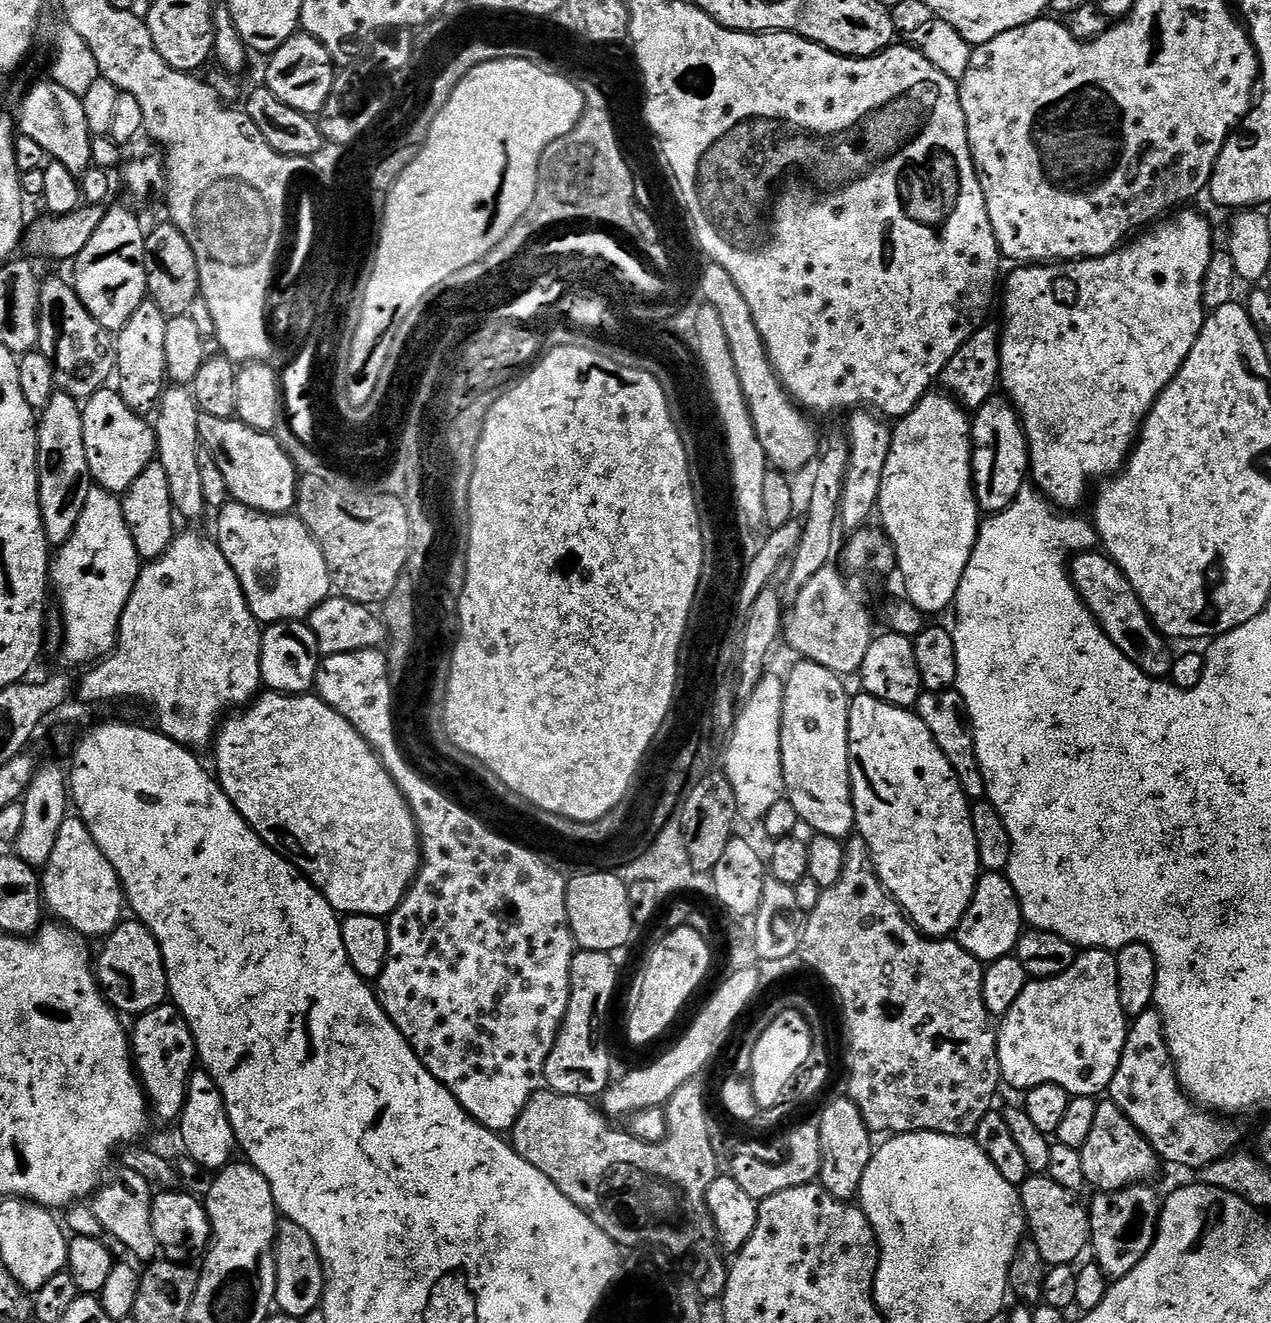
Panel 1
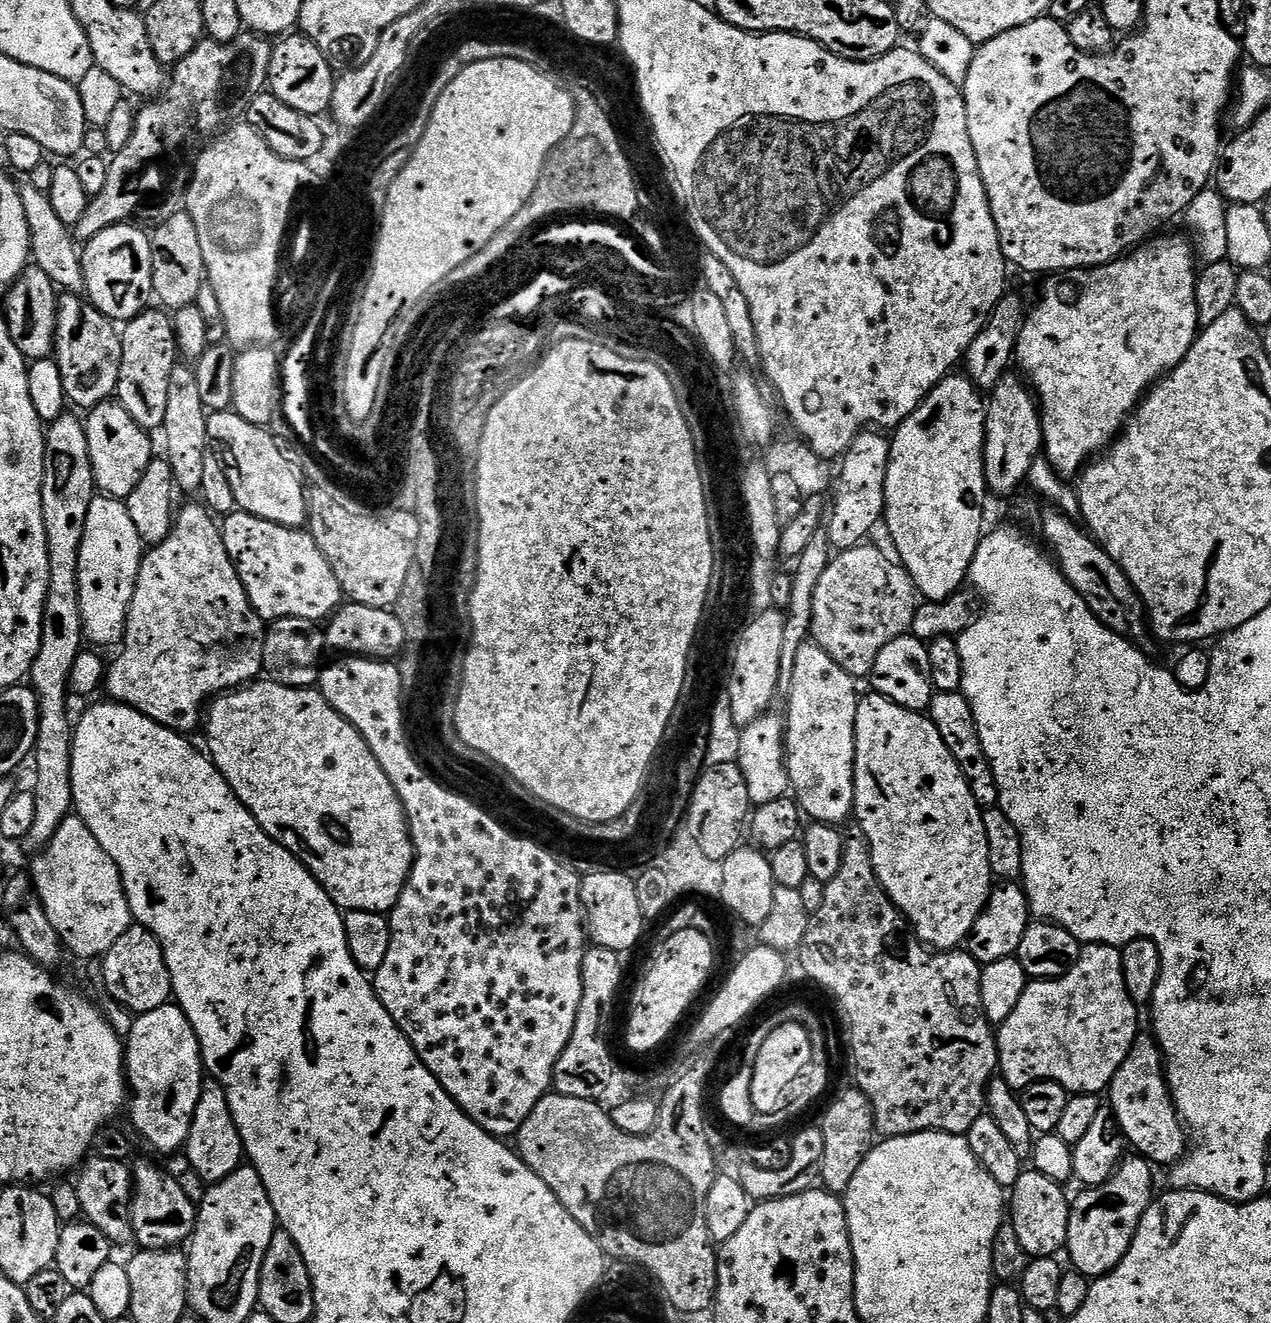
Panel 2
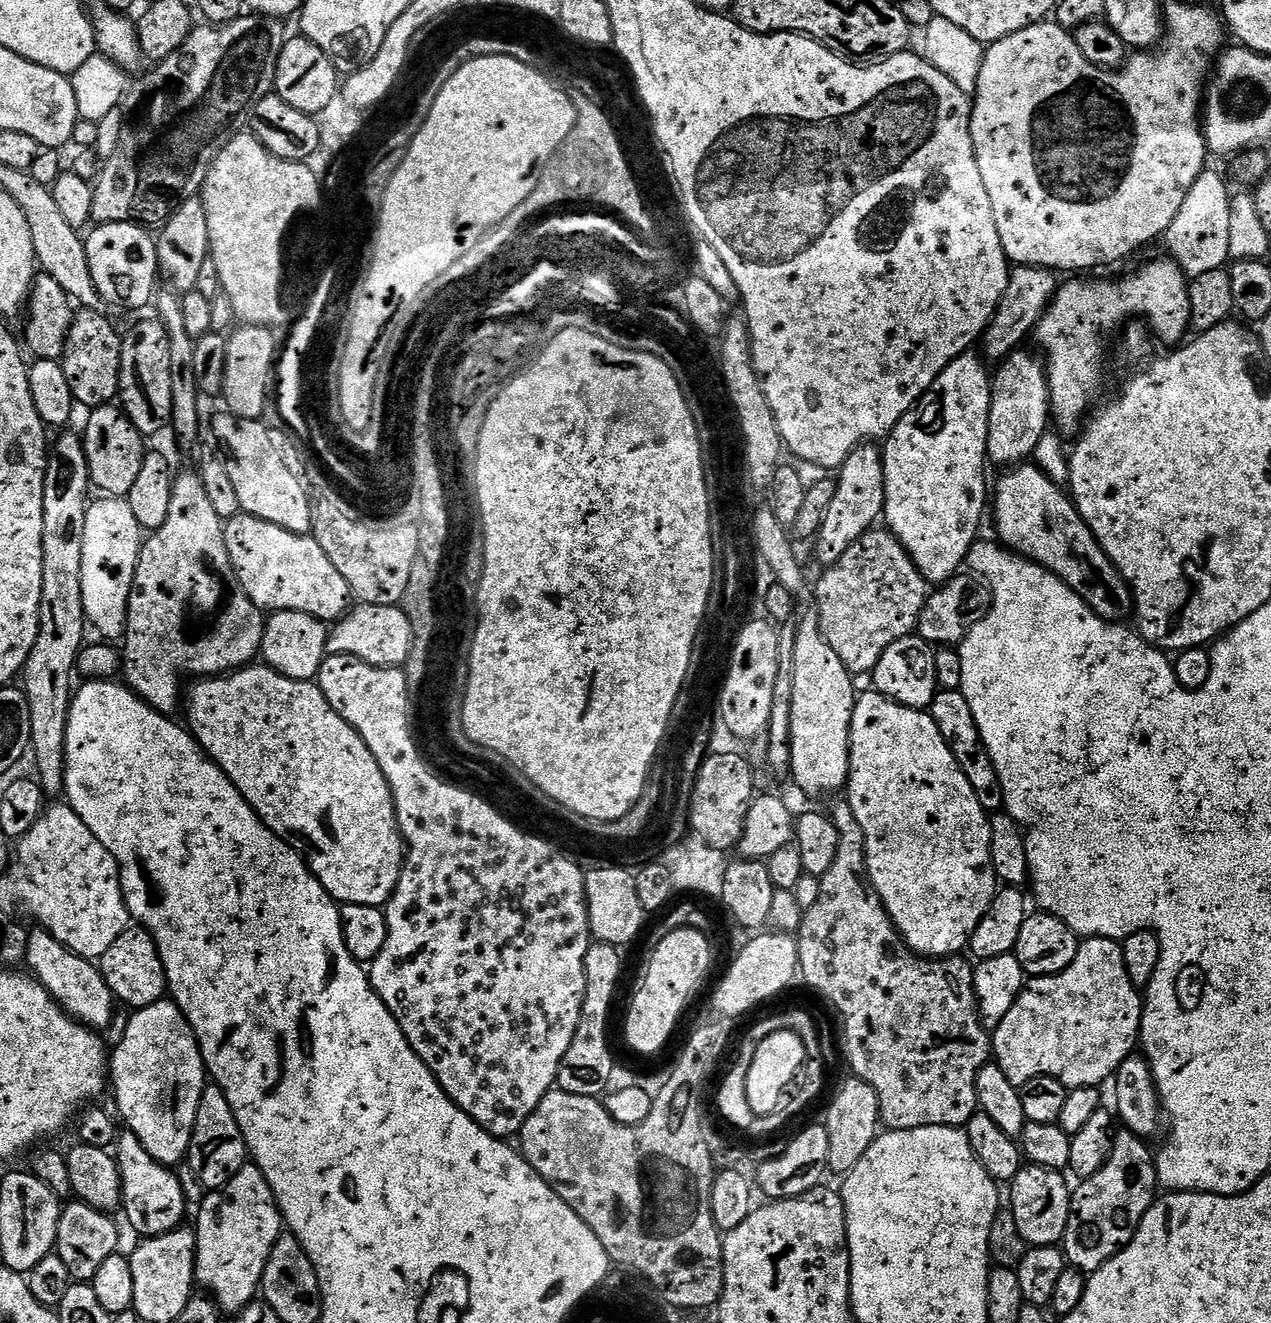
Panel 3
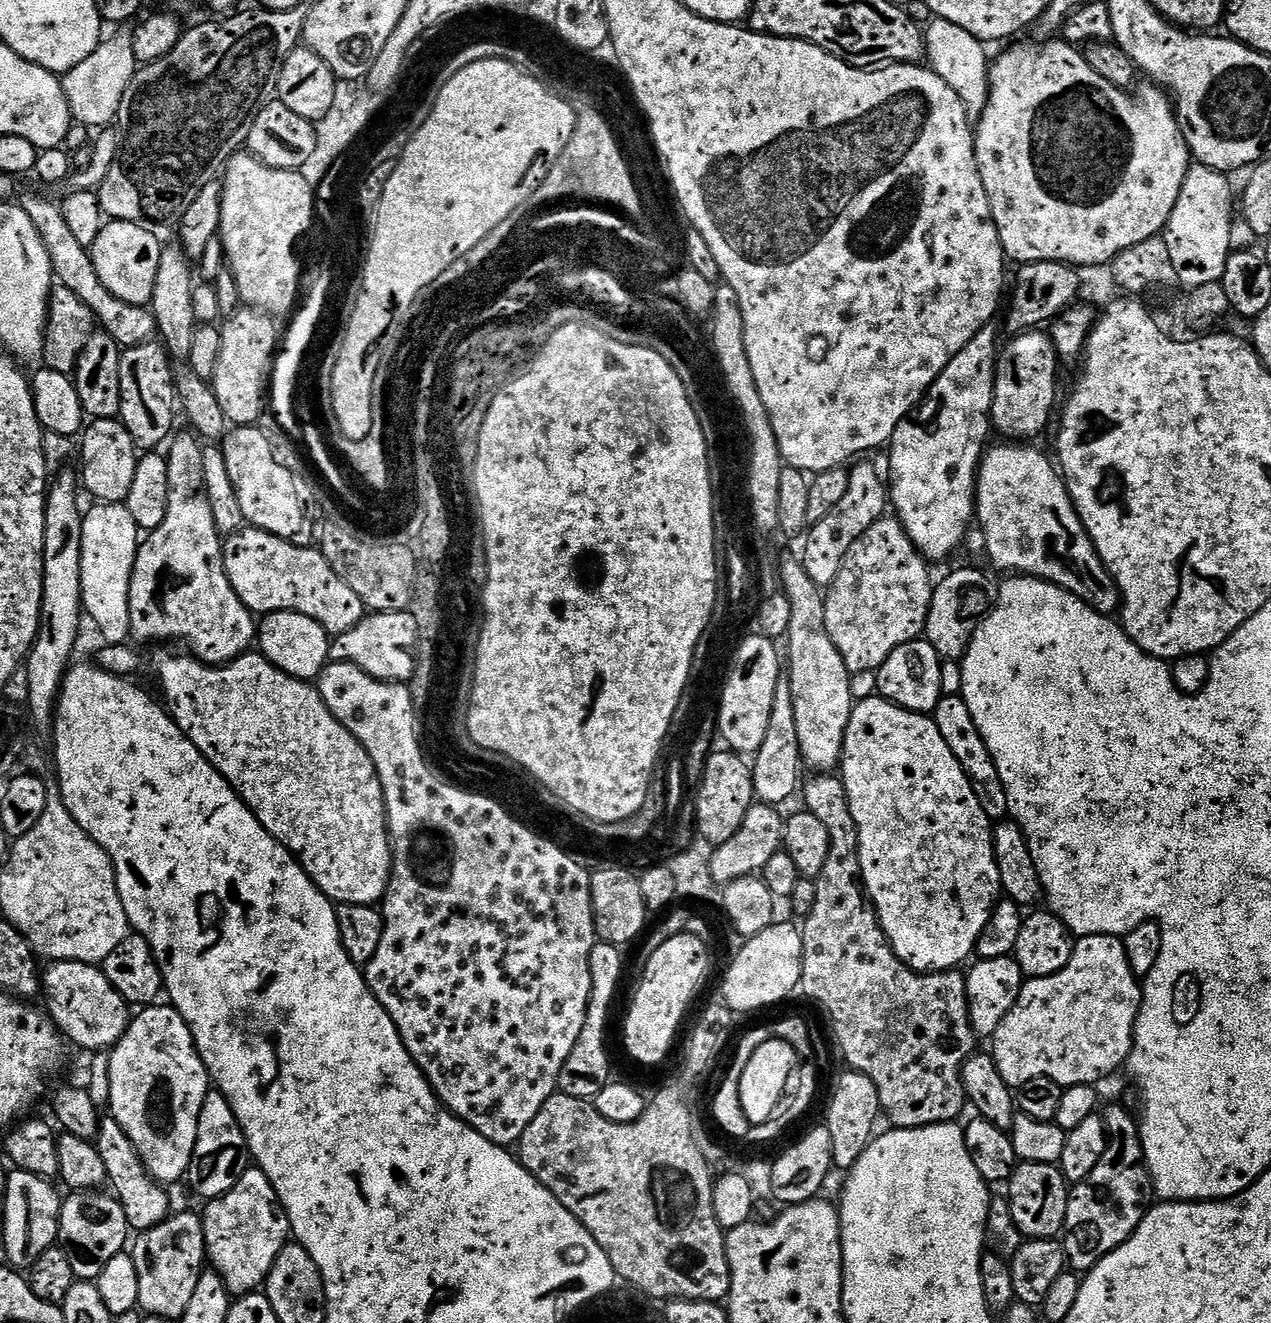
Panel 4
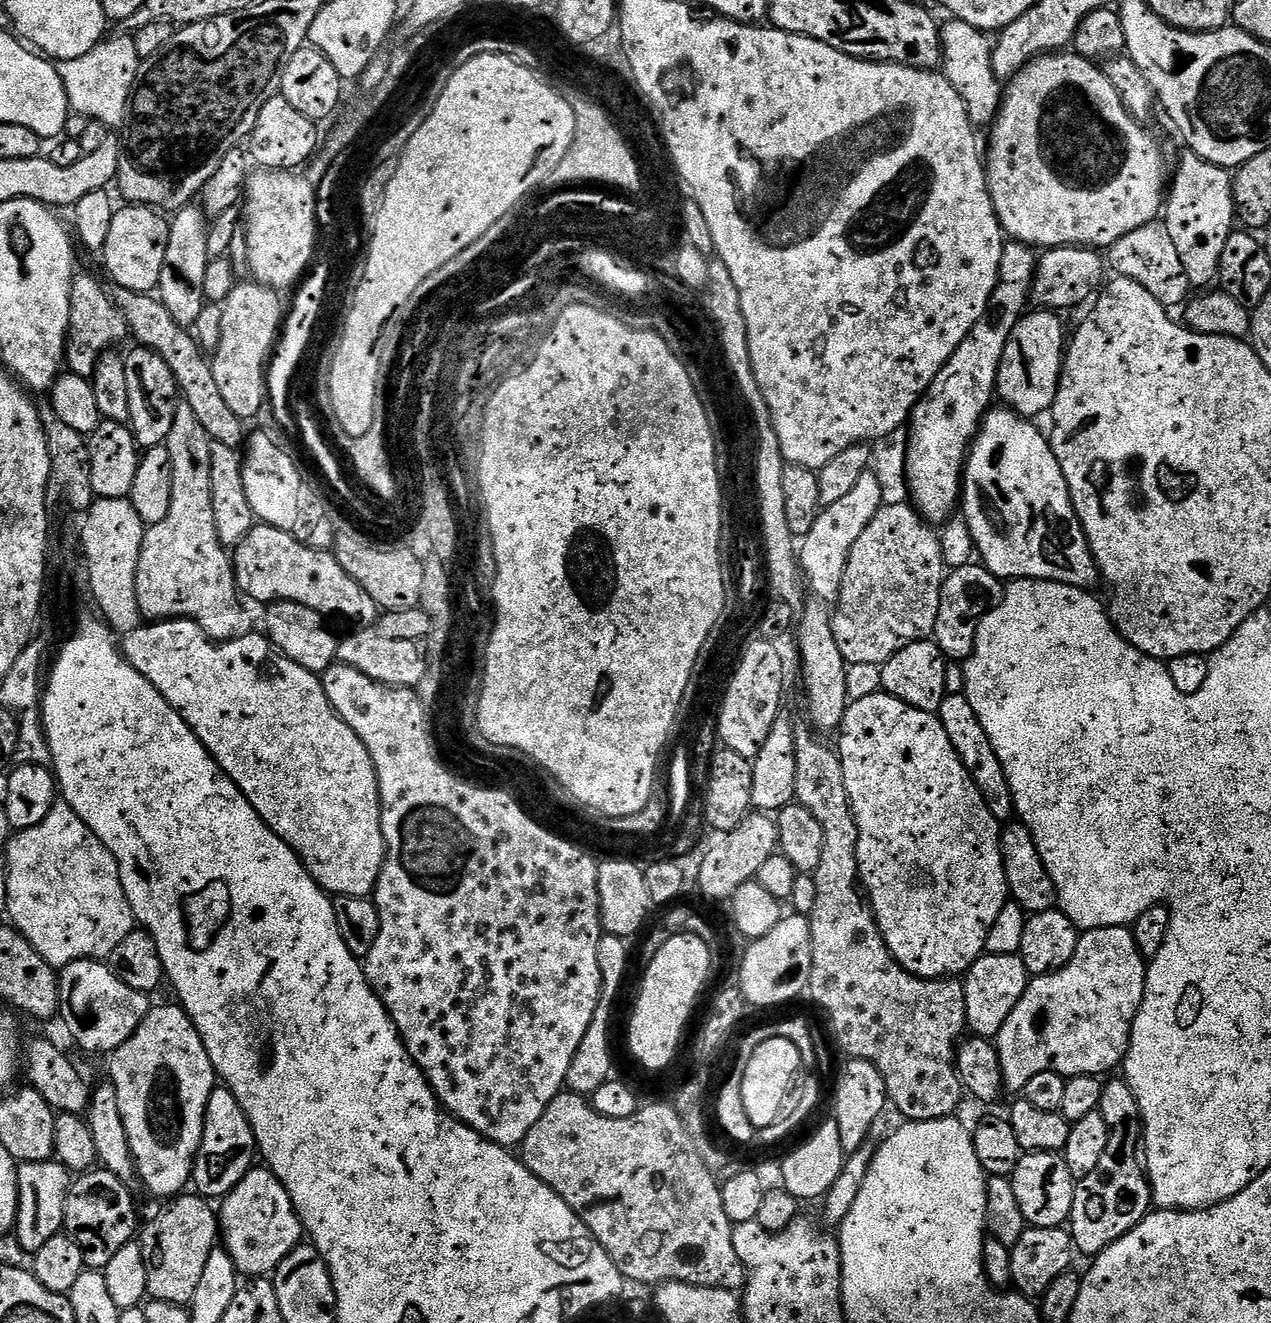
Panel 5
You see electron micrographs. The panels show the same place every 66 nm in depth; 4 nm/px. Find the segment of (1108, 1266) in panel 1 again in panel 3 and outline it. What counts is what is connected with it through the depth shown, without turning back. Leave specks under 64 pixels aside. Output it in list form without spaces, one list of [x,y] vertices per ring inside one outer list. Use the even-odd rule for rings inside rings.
[[[1117,1131],[1108,1161],[1089,1180],[1075,1185],[1062,1251],[1077,1272],[1096,1272],[1118,1255],[1132,1241],[1142,1218],[1158,1199],[1156,1156],[1144,1144],[1133,1132]]]

